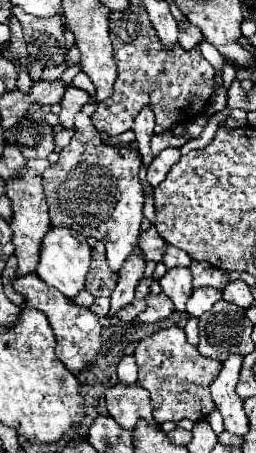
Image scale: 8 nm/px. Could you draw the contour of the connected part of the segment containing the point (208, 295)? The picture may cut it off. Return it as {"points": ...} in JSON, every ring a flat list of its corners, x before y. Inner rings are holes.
{"points":[[197,288,193,290,191,298,189,298,189,304,187,304,187,312,195,318,199,318,201,314,205,314,207,310,213,308,215,302,221,300,221,290,217,288]]}

